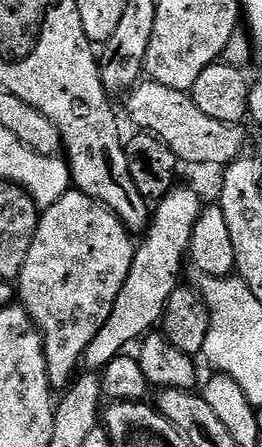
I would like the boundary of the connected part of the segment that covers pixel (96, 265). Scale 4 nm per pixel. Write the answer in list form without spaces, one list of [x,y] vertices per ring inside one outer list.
[[[78,190],[67,192],[40,215],[33,246],[29,246],[25,266],[17,277],[17,300],[43,333],[43,349],[47,355],[47,373],[52,389],[63,390],[72,383],[75,367],[80,367],[84,350],[101,330],[105,318],[113,314],[113,302],[117,302],[117,294],[121,294],[121,286],[127,277],[129,253],[133,248],[127,239],[128,230],[117,213],[104,204],[96,204]]]

